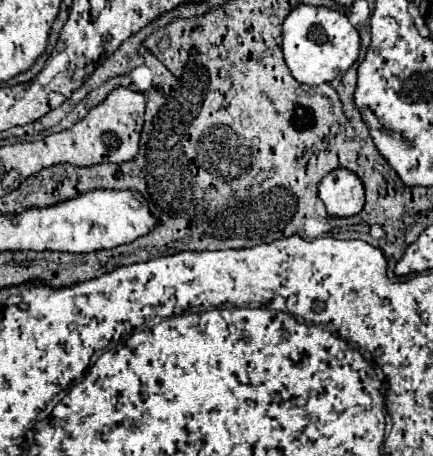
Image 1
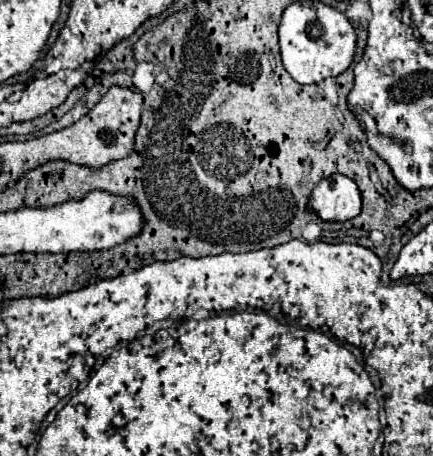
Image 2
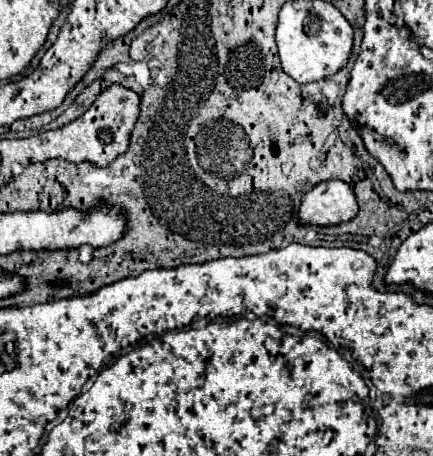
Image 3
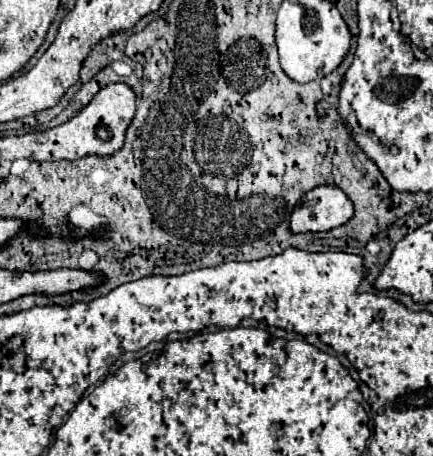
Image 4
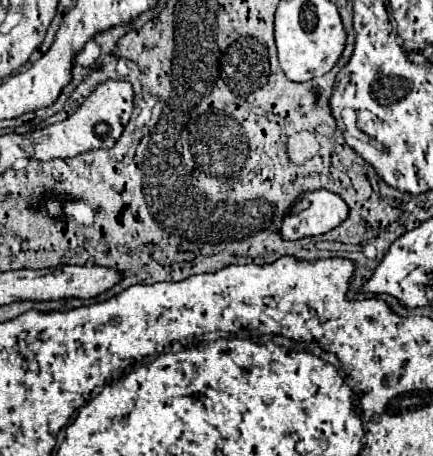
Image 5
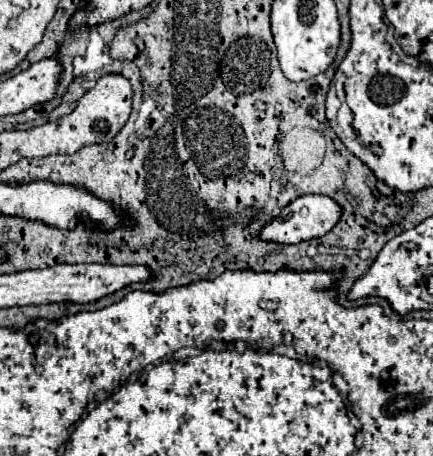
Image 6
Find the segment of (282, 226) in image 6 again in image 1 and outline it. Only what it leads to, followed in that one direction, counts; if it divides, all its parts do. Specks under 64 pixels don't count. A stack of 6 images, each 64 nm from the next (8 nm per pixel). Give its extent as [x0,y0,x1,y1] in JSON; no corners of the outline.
[318,168,364,218]

